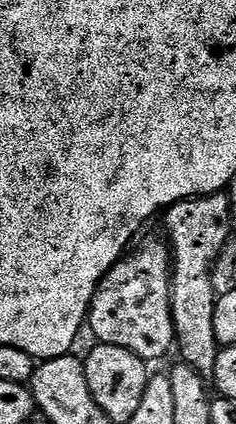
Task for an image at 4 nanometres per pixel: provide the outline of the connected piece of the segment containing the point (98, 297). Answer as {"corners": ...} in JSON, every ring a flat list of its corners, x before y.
{"corners":[[153,239,138,251,130,250,102,277,89,306,88,330,93,330,97,343,119,345,119,349,127,349,146,361,161,359,174,350,177,337,171,309,172,288,173,256,168,242]]}

